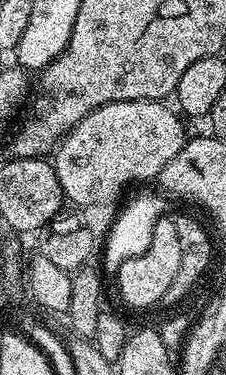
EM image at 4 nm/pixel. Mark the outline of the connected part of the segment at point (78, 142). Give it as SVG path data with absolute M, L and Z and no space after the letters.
M165 100L113 101L84 115L84 119L80 119L80 123L76 123L76 127L72 127L59 141L52 154L52 164L56 179L60 179L63 198L74 207L107 203L113 197L122 201L125 189L133 181L153 182L161 169L179 153L188 140L188 132L186 133L185 127L182 126L183 118L173 108L170 110L166 104Z

